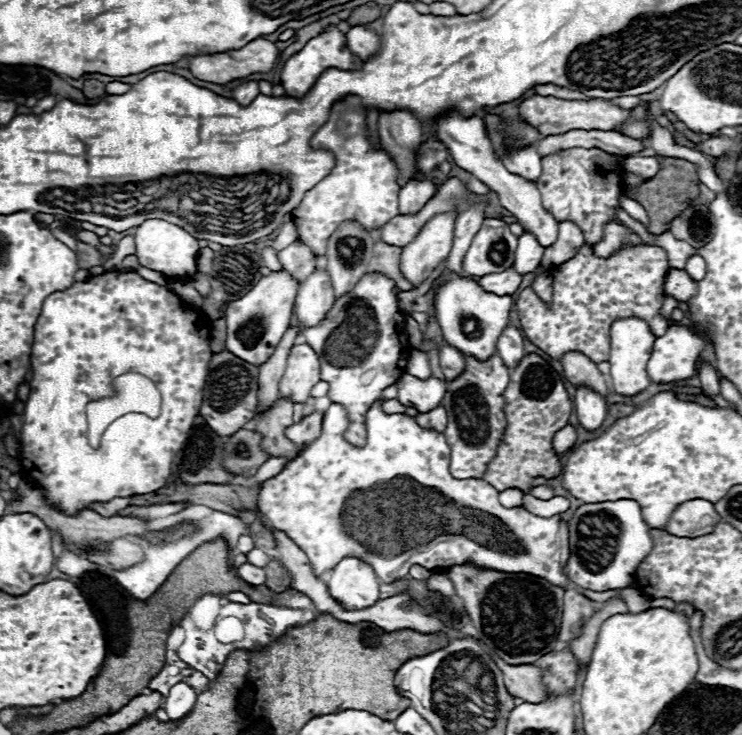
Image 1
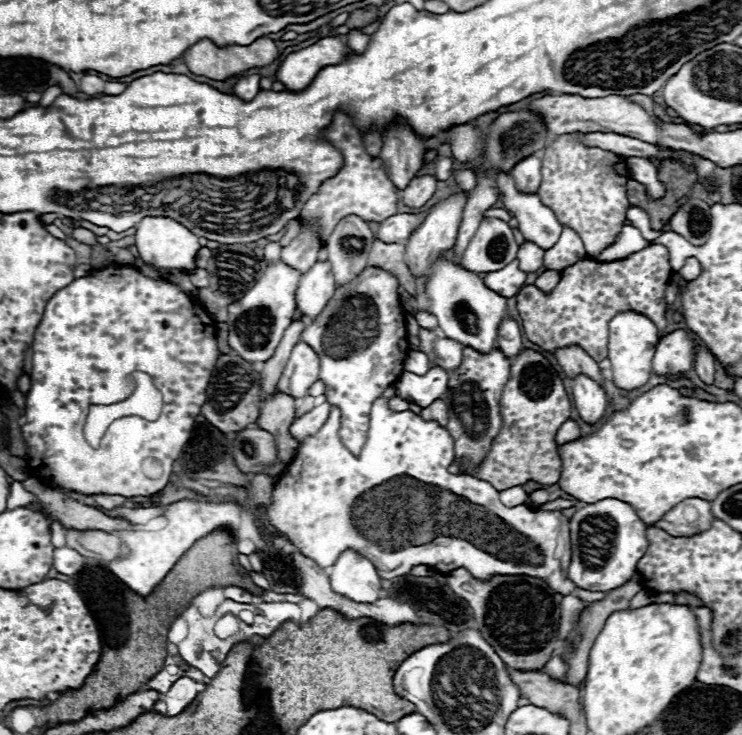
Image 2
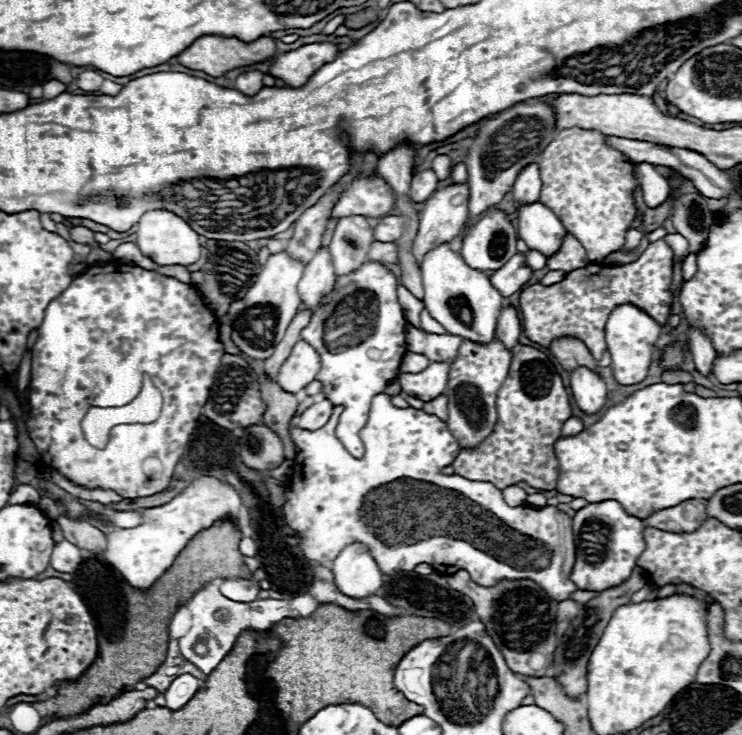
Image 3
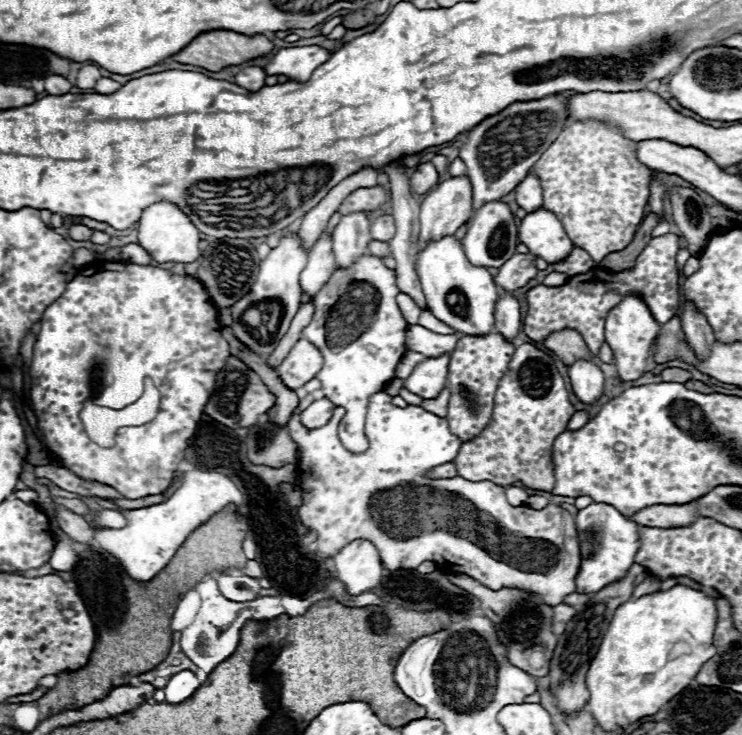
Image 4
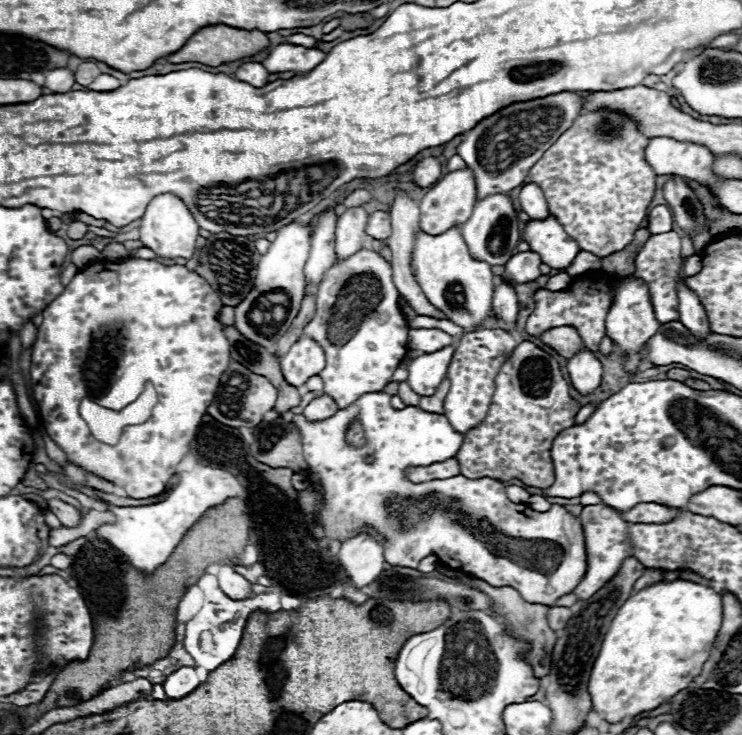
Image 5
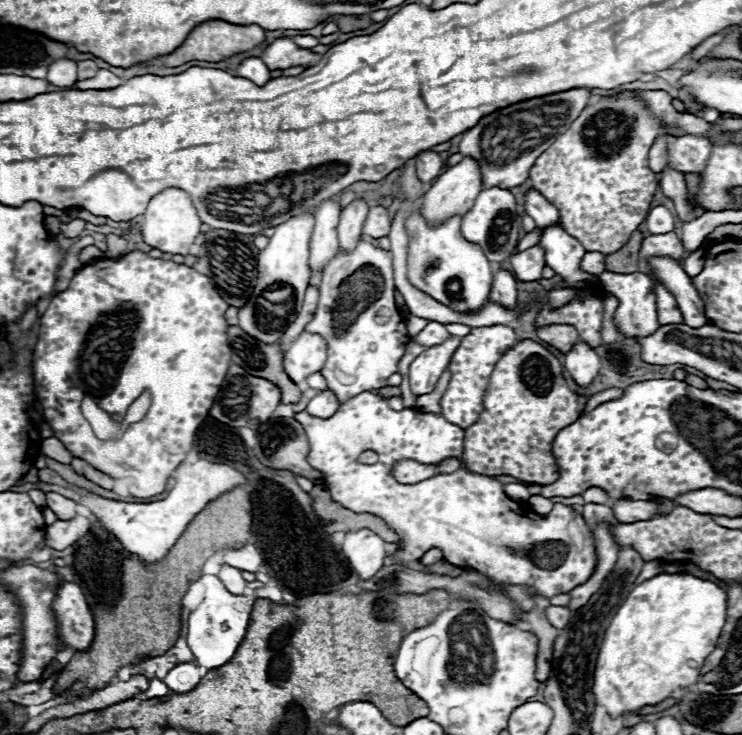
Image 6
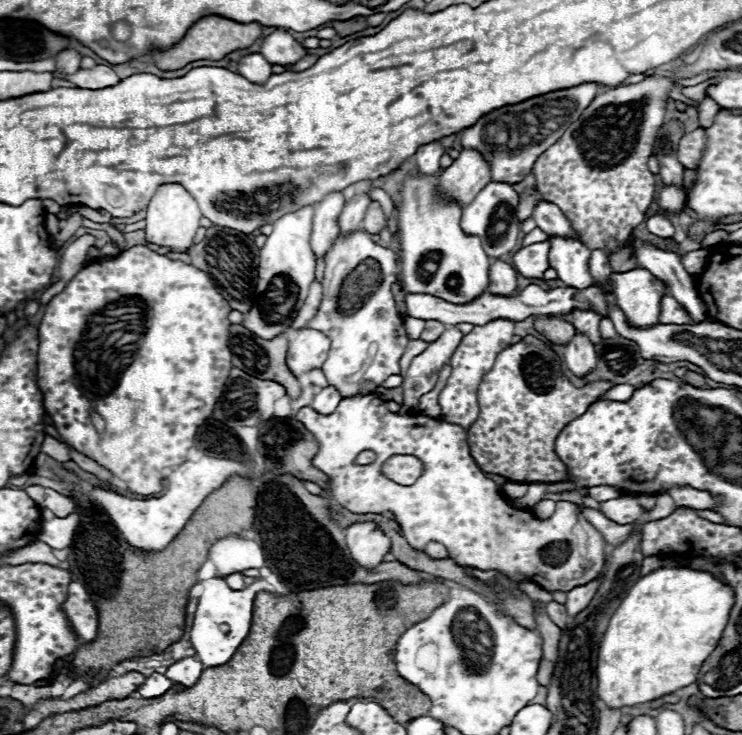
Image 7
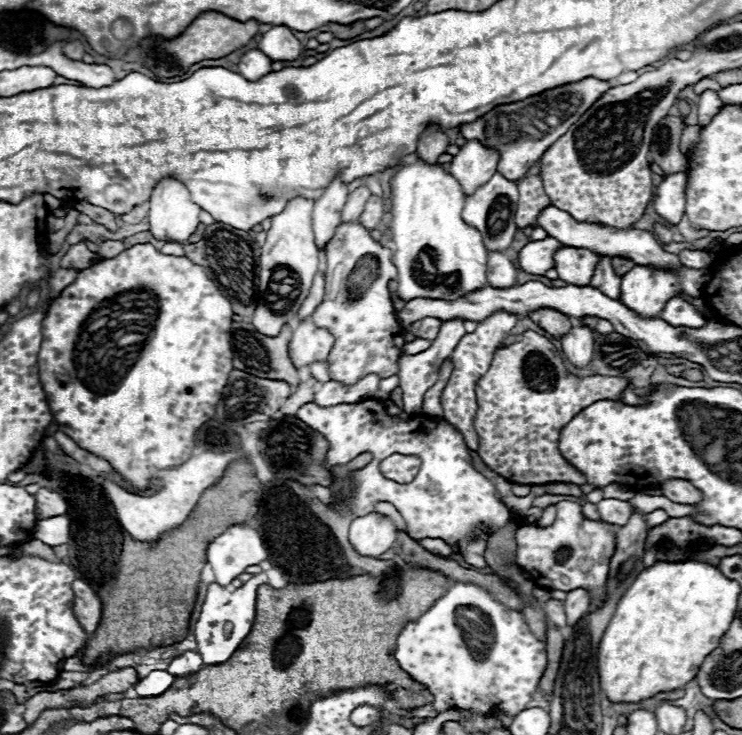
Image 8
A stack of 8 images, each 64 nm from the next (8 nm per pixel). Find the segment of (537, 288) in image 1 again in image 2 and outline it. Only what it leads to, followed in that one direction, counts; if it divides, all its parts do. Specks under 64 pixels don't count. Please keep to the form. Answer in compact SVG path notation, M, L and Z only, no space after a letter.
M546 270L542 276L538 276L538 280L534 282L540 290L546 290L546 292L550 292L556 284L558 284L558 280L560 280L560 272L558 270Z

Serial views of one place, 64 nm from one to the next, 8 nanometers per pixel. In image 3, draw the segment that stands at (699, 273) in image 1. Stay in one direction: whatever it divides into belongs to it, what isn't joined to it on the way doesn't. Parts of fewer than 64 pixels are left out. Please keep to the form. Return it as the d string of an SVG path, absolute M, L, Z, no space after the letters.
M688 254L686 260L684 260L684 264L682 264L682 276L684 276L684 280L686 280L686 278L692 278L696 272L698 272L696 256L694 256L694 254Z

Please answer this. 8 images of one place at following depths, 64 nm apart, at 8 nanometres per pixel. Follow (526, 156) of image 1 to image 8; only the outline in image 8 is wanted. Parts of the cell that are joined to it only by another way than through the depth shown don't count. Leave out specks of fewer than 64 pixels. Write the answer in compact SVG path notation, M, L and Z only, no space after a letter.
M548 206L546 210L542 210L542 214L538 216L538 226L544 228L548 232L548 236L558 238L558 242L566 244L566 246L574 246L574 248L588 248L594 250L596 254L602 256L620 256L620 258L628 258L634 260L636 264L644 264L644 266L680 266L678 256L664 252L660 248L660 244L656 242L656 236L648 230L638 230L638 228L628 228L628 230L614 230L608 226L600 226L600 224L588 224L588 222L578 222L574 220L568 212L556 208L556 206Z

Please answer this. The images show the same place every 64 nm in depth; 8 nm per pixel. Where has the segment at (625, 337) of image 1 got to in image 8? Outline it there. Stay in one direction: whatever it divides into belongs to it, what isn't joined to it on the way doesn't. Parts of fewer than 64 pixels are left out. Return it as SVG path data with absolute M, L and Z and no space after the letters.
M636 264L630 272L626 272L622 276L620 282L620 290L622 290L622 298L620 302L624 306L630 306L632 310L638 310L638 314L660 314L662 308L666 306L666 302L674 296L686 294L686 296L694 296L694 298L702 298L702 288L704 284L710 282L710 270L708 268L686 268L682 266L678 272L676 270L664 270L664 268L654 268L654 266L640 266Z

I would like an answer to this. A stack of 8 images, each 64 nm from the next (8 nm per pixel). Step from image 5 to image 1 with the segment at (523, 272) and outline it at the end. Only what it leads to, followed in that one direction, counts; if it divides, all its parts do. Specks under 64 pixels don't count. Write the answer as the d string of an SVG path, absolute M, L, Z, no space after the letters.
M514 266L506 268L504 272L498 272L498 274L486 274L478 280L478 284L486 292L492 292L498 296L512 296L518 290L520 282L522 282L522 274L518 274L514 270Z

